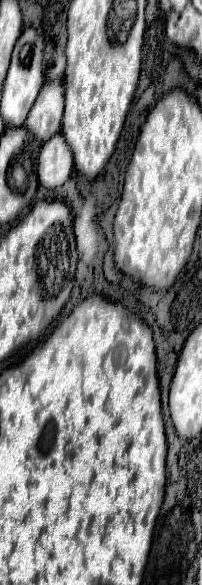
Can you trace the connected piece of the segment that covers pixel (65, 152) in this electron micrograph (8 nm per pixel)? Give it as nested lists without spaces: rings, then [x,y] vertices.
[[[62,133],[50,137],[42,149],[40,149],[40,157],[38,157],[37,174],[40,179],[40,185],[44,185],[46,189],[56,189],[60,185],[64,185],[72,173],[72,151],[64,139]]]

